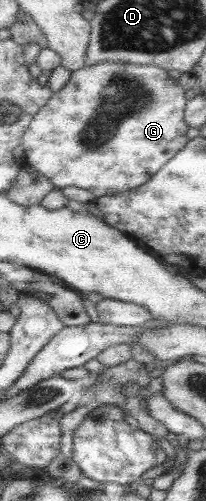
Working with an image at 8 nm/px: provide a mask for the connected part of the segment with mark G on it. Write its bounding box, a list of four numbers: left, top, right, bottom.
[20,61,189,197]

